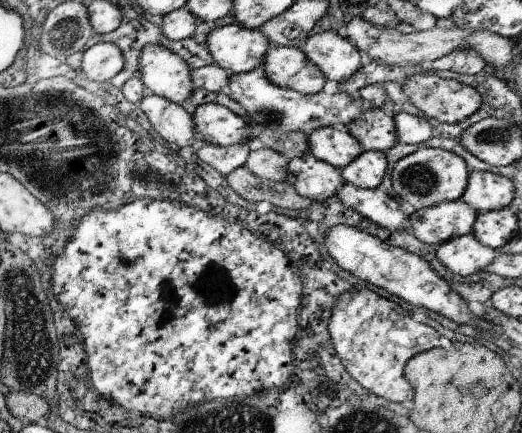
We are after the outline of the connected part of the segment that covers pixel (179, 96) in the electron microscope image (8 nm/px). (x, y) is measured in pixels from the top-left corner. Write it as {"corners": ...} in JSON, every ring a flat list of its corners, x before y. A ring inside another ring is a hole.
{"corners":[[146,45,142,49,138,75,143,85,148,89,147,93,164,97,164,99,178,103,178,105,182,105,190,99,195,90,194,83,192,83,192,73,186,61,162,45]]}

